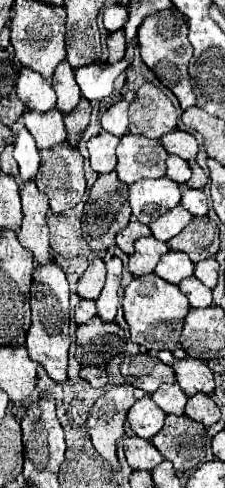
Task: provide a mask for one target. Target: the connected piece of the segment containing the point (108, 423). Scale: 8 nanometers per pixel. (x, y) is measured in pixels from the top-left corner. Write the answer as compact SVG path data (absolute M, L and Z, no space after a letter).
M109 387L91 407L87 417L87 431L91 435L93 447L99 451L103 459L107 459L113 469L119 469L119 461L115 455L117 439L123 435L123 423L129 407L135 403L133 387Z

